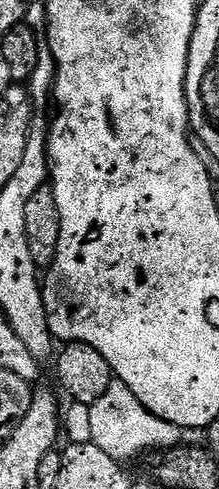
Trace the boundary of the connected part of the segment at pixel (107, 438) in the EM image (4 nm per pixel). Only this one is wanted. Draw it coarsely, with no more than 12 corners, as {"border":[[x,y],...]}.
{"border":[[129,387],[88,405],[88,439],[122,462],[172,450],[182,429]]}

